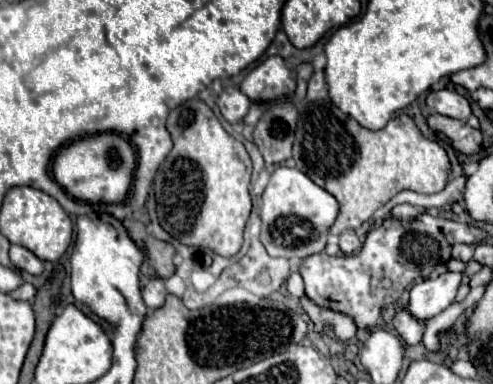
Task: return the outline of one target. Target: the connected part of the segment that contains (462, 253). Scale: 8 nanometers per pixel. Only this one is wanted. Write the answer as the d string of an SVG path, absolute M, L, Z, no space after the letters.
M457 244L453 248L453 254L451 254L455 260L461 260L461 262L469 262L473 258L473 246L467 246L467 244Z

